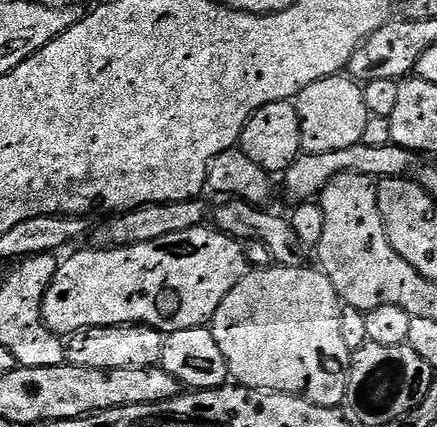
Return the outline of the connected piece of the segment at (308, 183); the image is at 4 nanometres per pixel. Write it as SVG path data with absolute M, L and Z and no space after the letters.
M359 142L350 145L350 149L334 149L334 153L301 153L296 162L283 172L282 179L292 201L306 203L315 200L334 177L347 174L365 175L373 181L404 177L417 166L416 159L417 152L407 151L405 147L399 147L394 142L386 145L366 145Z

